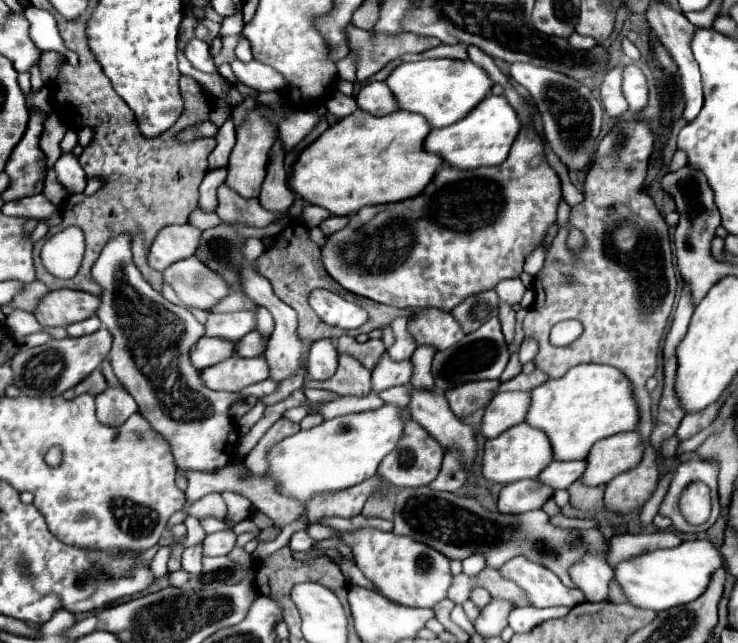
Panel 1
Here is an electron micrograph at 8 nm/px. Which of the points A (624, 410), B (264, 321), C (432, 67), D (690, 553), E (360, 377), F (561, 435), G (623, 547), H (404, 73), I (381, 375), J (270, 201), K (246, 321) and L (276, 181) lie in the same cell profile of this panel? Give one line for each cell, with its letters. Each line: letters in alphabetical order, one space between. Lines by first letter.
A F
B
C H
D
E
G
I
J L
K

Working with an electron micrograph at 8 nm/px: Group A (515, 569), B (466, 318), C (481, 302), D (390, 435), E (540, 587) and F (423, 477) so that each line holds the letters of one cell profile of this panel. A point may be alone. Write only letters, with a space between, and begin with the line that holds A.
A E
B C
D
F

